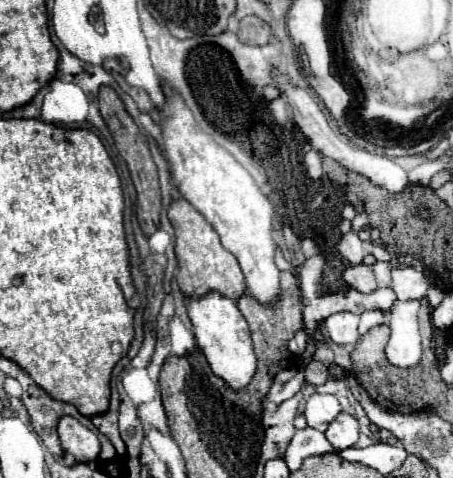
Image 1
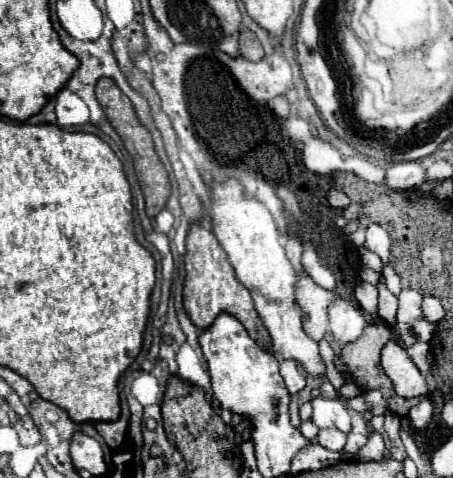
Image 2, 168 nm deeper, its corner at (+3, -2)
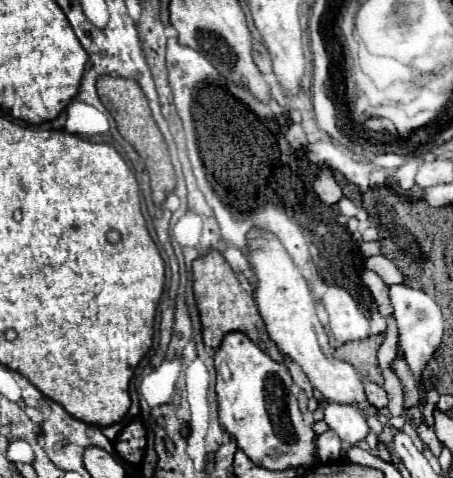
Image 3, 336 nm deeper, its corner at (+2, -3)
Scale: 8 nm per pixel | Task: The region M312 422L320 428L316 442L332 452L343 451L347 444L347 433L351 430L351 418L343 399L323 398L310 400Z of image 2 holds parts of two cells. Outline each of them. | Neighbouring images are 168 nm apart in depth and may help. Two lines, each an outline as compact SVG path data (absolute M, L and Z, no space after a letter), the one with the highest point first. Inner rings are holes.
M321 395L310 400L312 422L320 429L335 428L348 433L351 430L351 418L343 399L323 398Z
M335 428L320 429L316 442L332 452L343 451L347 444L347 433Z

